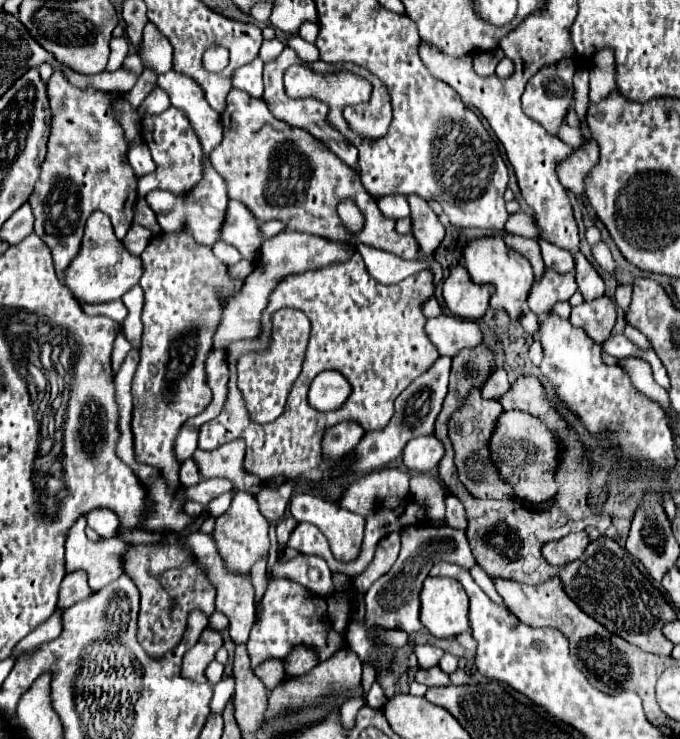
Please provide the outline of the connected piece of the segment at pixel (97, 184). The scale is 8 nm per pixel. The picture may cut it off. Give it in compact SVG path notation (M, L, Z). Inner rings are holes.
M54 73L48 81L50 111L54 123L48 137L48 153L42 163L42 173L28 199L36 223L34 233L50 247L56 275L62 279L62 271L78 253L84 225L92 211L108 213L116 237L122 241L132 225L134 205L138 199L136 175L126 161L126 141L120 123L112 111L114 93L96 89L78 89L70 85L62 73ZM80 215L72 233L72 219Z

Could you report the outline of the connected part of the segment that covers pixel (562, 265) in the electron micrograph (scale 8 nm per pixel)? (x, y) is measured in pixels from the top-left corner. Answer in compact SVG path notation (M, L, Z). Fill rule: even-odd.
M538 239L546 267L558 273L574 273L574 255L562 247L556 247L544 239Z

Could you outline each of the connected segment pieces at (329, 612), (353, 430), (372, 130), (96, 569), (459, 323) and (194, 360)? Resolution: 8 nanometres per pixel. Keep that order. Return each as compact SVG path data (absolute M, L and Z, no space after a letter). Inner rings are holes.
M270 579L268 591L260 605L260 615L248 639L248 655L252 667L256 667L266 657L284 659L290 653L290 649L298 643L306 643L308 647L312 647L318 653L320 661L328 659L332 653L336 653L346 645L344 631L350 619L350 611L352 603L348 599L336 599L336 597L318 599L316 595L312 595L308 589L300 587L294 581Z
M344 421L334 425L324 433L324 439L322 439L324 457L332 461L342 459L342 455L348 455L356 447L362 435L364 435L364 429L354 421Z
M324 61L312 63L312 71L338 73L341 69L346 69L362 76L373 85L371 97L367 102L364 101L364 103L356 103L356 105L346 105L344 107L342 115L344 115L346 123L350 125L352 131L356 131L362 137L380 139L382 135L387 133L392 119L392 107L386 87L380 79L369 71L353 64L345 64L340 67L340 65L328 65Z
M82 516L75 522L68 532L65 542L66 571L86 571L88 583L94 591L106 587L114 579L118 579L122 573L122 561L128 551L128 543L114 537L112 551L100 551L104 537L101 541L90 541L85 533L87 526L86 517Z
M446 313L428 319L424 331L436 345L438 353L448 357L454 357L464 347L476 347L478 343L482 343L482 333L474 321L458 319Z
M162 233L152 237L140 259L144 265L140 279L144 289L144 337L140 365L134 377L134 449L136 459L158 467L168 489L176 491L180 487L180 461L174 451L176 437L184 421L198 415L212 397L206 385L204 359L212 349L212 333L220 319L220 291L230 295L240 289L242 283L230 281L228 267L212 255L210 247L196 243L186 233ZM222 267L224 275L220 273Z

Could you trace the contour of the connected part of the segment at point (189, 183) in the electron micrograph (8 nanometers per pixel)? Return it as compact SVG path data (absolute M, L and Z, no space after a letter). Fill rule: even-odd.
M168 109L162 115L152 117L152 131L144 131L144 139L148 141L148 147L152 151L152 159L156 163L156 171L140 177L138 179L138 189L140 191L150 191L150 189L166 189L174 193L182 193L194 187L194 183L200 181L200 171L203 171L202 165L202 147L198 146L198 139L192 133L190 123L186 121L186 115L178 109Z

